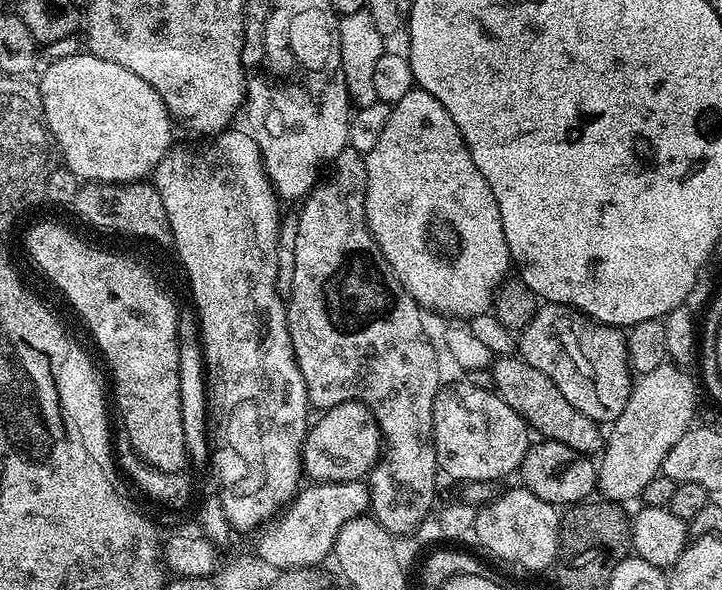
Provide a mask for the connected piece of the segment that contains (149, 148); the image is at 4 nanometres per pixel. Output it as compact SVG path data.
M87 50L77 55L53 59L50 64L52 65L48 69L45 67L39 73L41 76L38 87L44 106L44 117L62 157L63 167L84 182L134 184L147 181L174 144L174 117L168 113L158 90L154 90L150 82L142 82L138 74L130 74L126 66L118 66L118 62L106 62L106 58L98 58Z

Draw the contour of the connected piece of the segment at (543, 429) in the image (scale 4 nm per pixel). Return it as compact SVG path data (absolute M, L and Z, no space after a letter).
M513 354L499 357L491 365L490 371L492 388L504 399L506 406L513 408L528 423L533 433L541 432L541 437L562 442L576 454L596 454L601 451L601 425L595 419L592 421L586 413L580 412L584 410L573 404L565 389L557 381L542 374L542 370L530 366L527 360Z

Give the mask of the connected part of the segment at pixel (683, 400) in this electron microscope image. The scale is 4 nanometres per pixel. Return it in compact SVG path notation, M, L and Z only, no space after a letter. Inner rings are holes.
M665 362L658 366L658 370L643 373L633 383L632 393L626 402L626 410L622 410L622 414L618 414L618 418L611 421L609 428L612 429L609 432L607 429L606 443L598 456L596 487L605 501L625 502L624 500L632 500L635 496L637 499L643 493L644 487L661 475L664 455L693 423L692 415L696 412L698 384L697 381L696 384L692 381L690 373L692 372L672 362Z

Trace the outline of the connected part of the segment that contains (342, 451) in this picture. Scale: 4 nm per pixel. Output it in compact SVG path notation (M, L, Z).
M347 400L335 404L321 416L324 417L317 424L315 421L304 437L303 475L318 484L364 480L382 456L380 423L374 413L358 400Z

